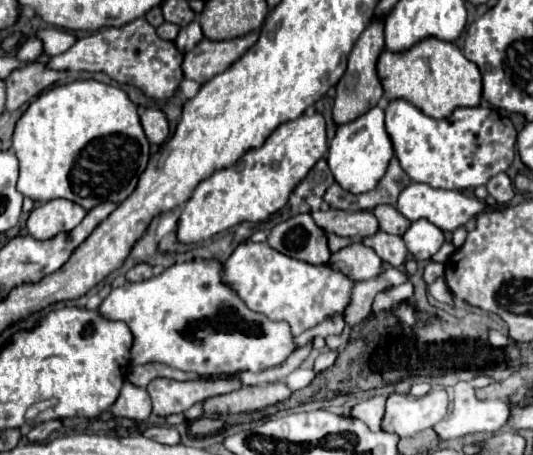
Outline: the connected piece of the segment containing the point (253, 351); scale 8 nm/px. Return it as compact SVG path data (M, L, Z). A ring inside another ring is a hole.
M186 261L186 263L176 263L172 265L170 269L162 271L158 277L152 277L152 279L146 279L146 281L140 281L140 283L124 283L122 287L118 289L112 289L110 295L102 301L100 305L100 315L104 319L110 319L110 321L124 321L130 331L132 331L132 337L134 337L134 343L132 343L132 349L130 349L130 365L144 365L144 363L164 363L164 365L170 365L170 367L176 367L180 371L192 371L192 373L212 373L212 375L218 375L218 373L232 373L232 371L264 371L268 367L274 367L278 363L282 363L294 349L294 341L292 341L292 333L290 333L290 327L284 323L284 321L270 321L266 317L262 317L260 313L254 313L250 309L246 309L246 305L242 305L242 299L236 295L236 293L230 293L230 289L226 289L226 285L222 285L220 281L220 271L222 271L222 265L218 261ZM206 319L220 319L216 323L216 327L208 325Z

